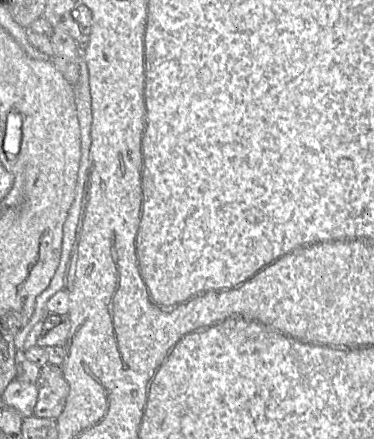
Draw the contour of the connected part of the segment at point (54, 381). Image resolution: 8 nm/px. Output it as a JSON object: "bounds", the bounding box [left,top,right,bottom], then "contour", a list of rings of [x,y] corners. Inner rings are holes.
{"bounds":[33,363,69,420],"contour":[[[46,363],[40,367],[35,384],[38,396],[33,416],[56,420],[64,408],[69,392],[61,367]]]}

